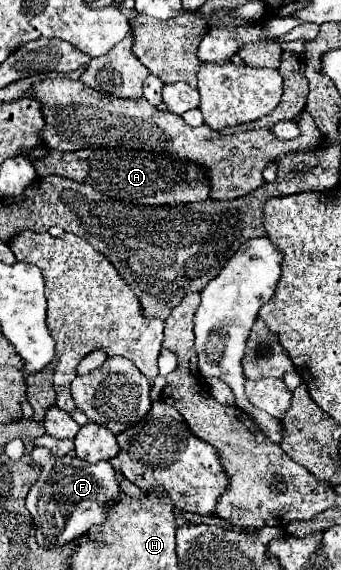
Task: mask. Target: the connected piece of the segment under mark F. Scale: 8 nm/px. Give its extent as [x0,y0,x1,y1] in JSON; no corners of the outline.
[27,448,119,550]

